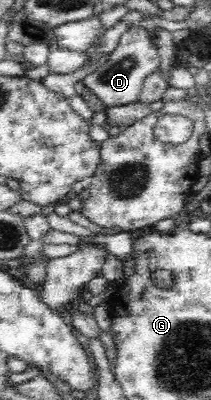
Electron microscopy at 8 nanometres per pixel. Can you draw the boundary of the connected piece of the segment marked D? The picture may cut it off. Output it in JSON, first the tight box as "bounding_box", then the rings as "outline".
{"bounding_box":[82,25,160,108],"outline":[[[132,25],[127,32],[121,35],[118,45],[109,55],[106,63],[97,67],[90,75],[86,75],[82,79],[82,83],[107,108],[139,102],[144,81],[150,75],[159,73],[160,55],[158,51],[160,51],[160,47],[156,45],[156,41],[152,38],[151,33],[140,26]]]}

